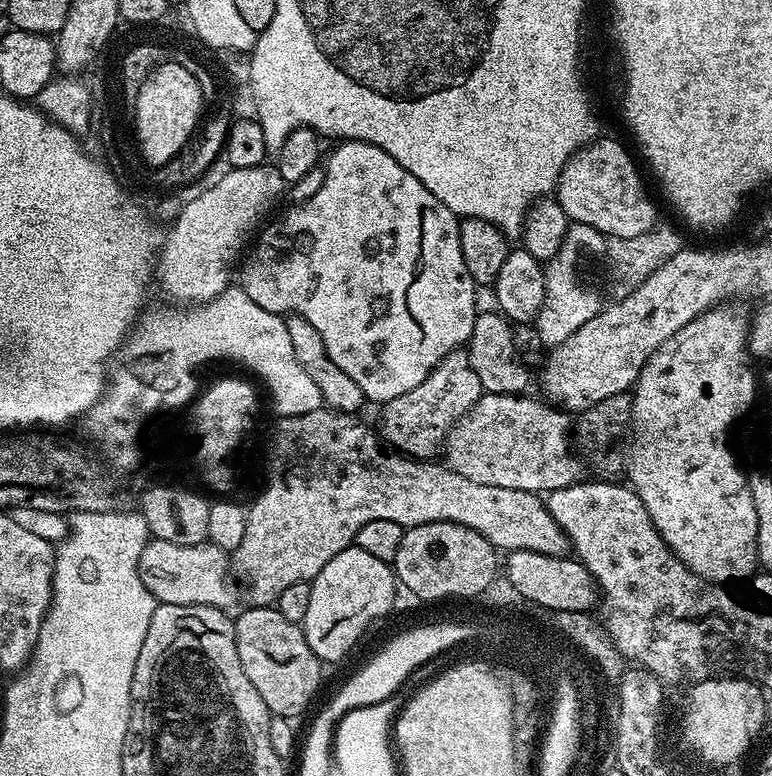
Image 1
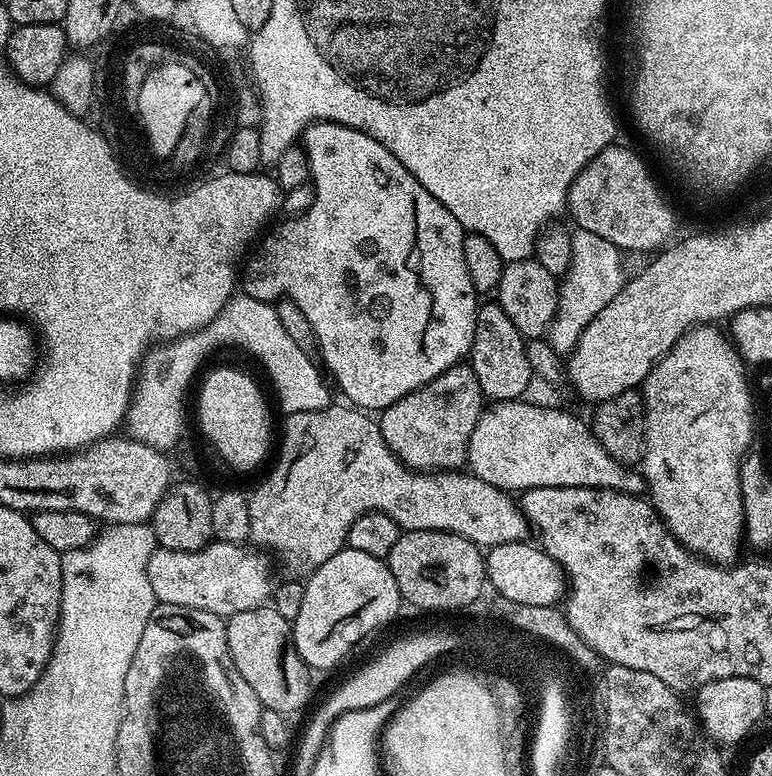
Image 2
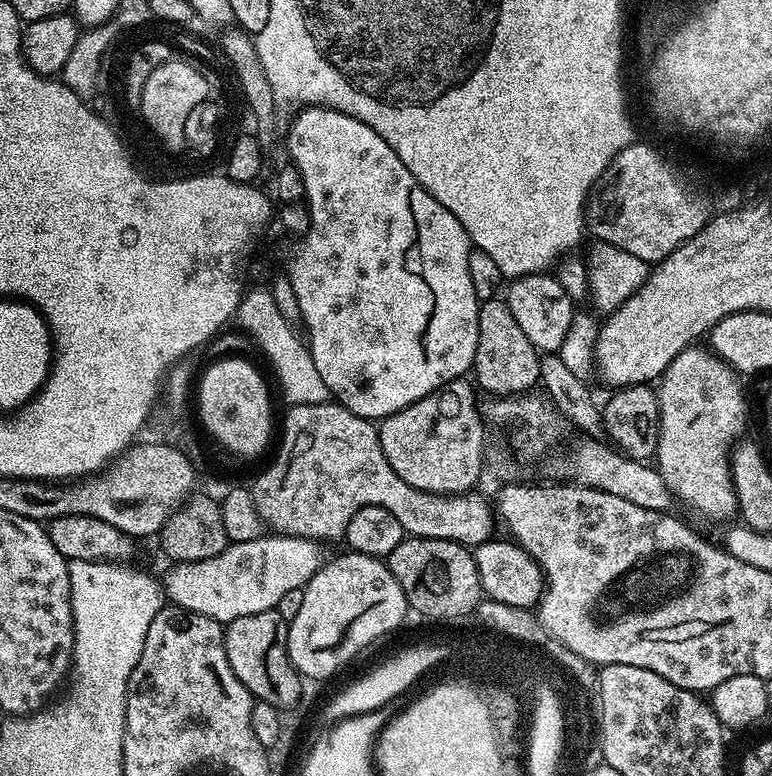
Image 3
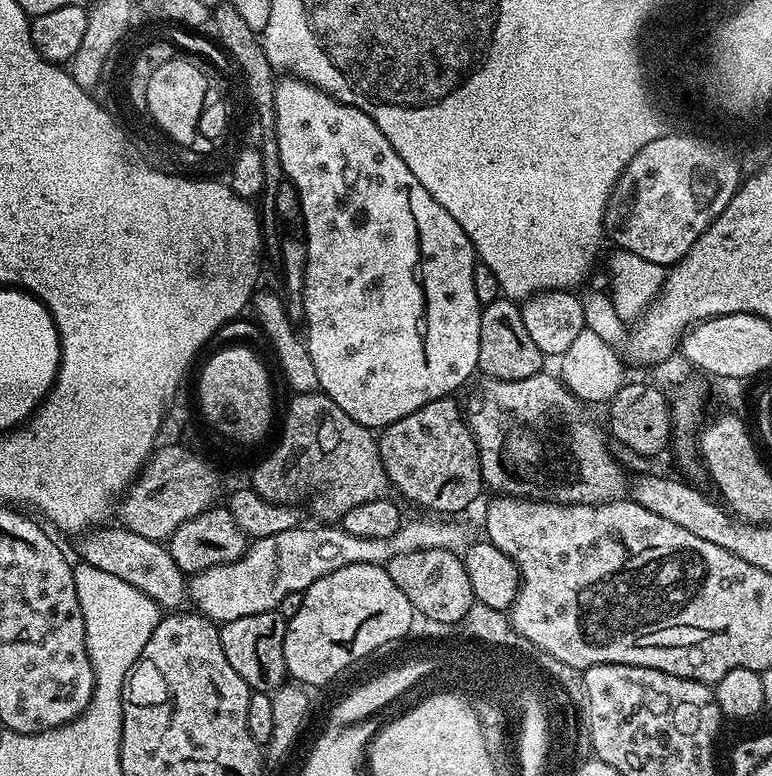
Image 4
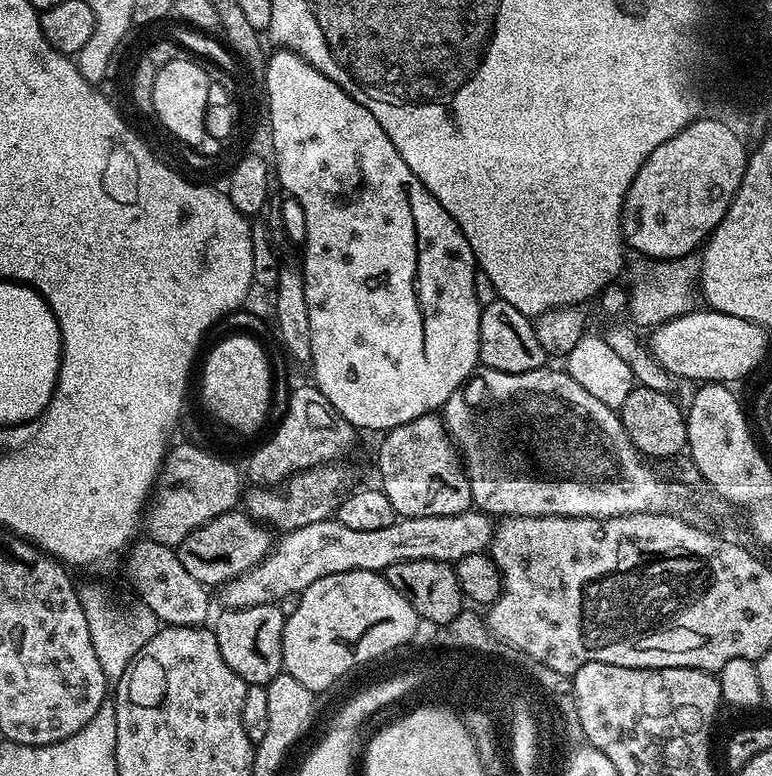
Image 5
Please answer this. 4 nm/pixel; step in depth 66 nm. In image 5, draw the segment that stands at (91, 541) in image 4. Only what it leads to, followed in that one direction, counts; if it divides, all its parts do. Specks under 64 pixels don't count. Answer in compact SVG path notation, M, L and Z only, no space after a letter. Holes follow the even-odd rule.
M144 538L127 549L123 560L124 572L128 575L129 582L136 588L140 602L143 607L155 614L159 623L167 627L174 625L201 627L209 621L207 620L210 614L209 589L187 573L186 566L182 564L175 549Z

